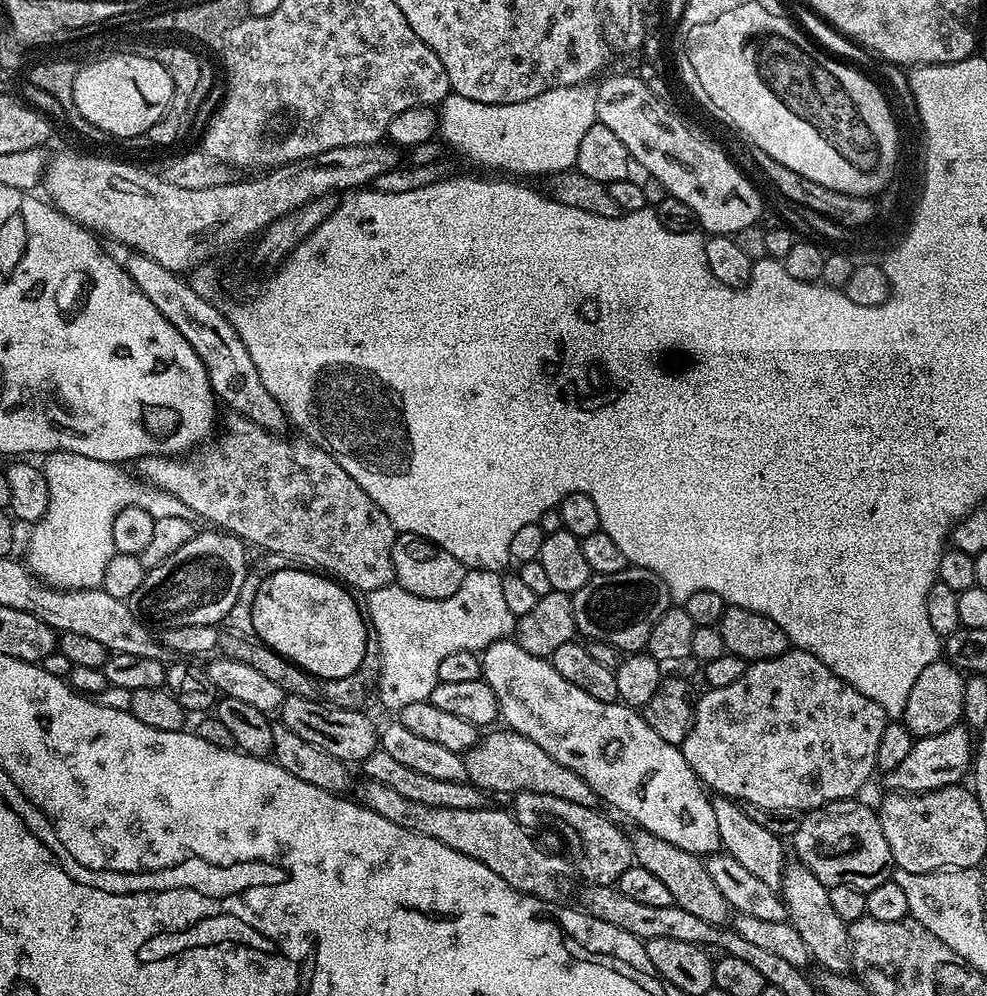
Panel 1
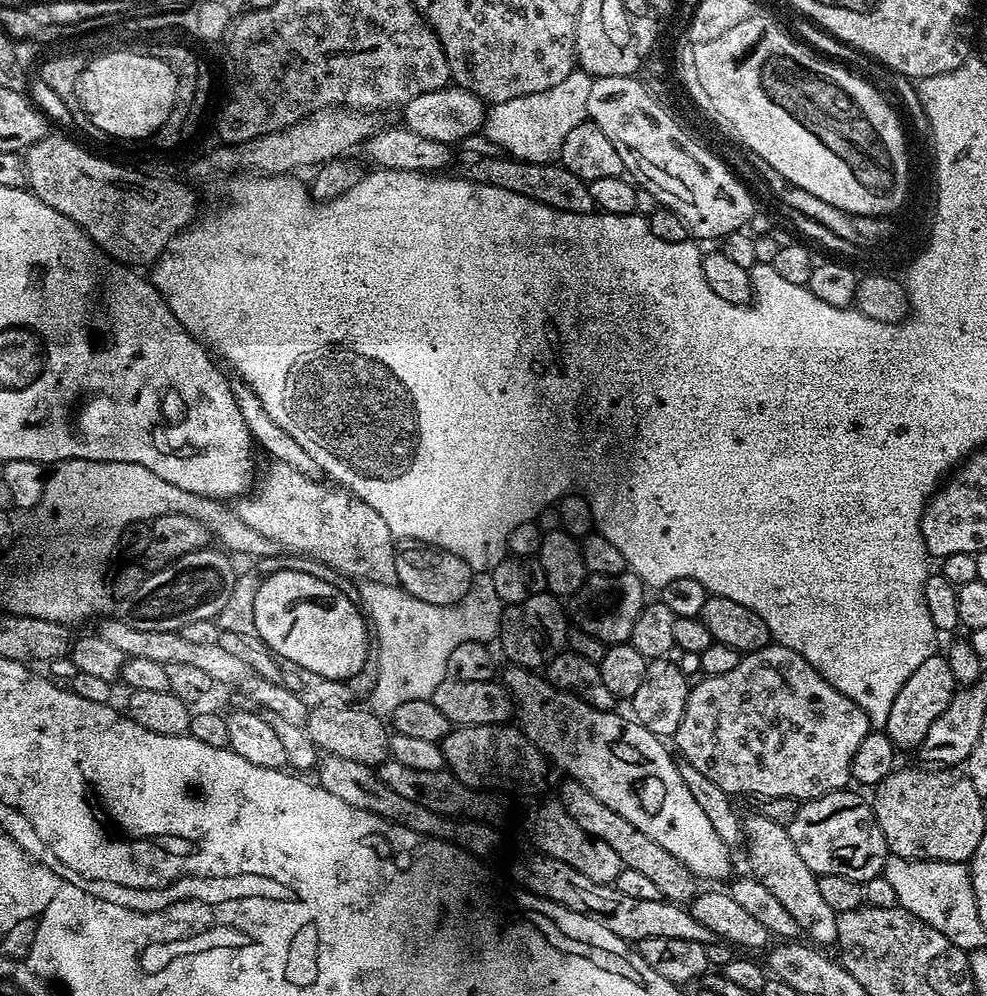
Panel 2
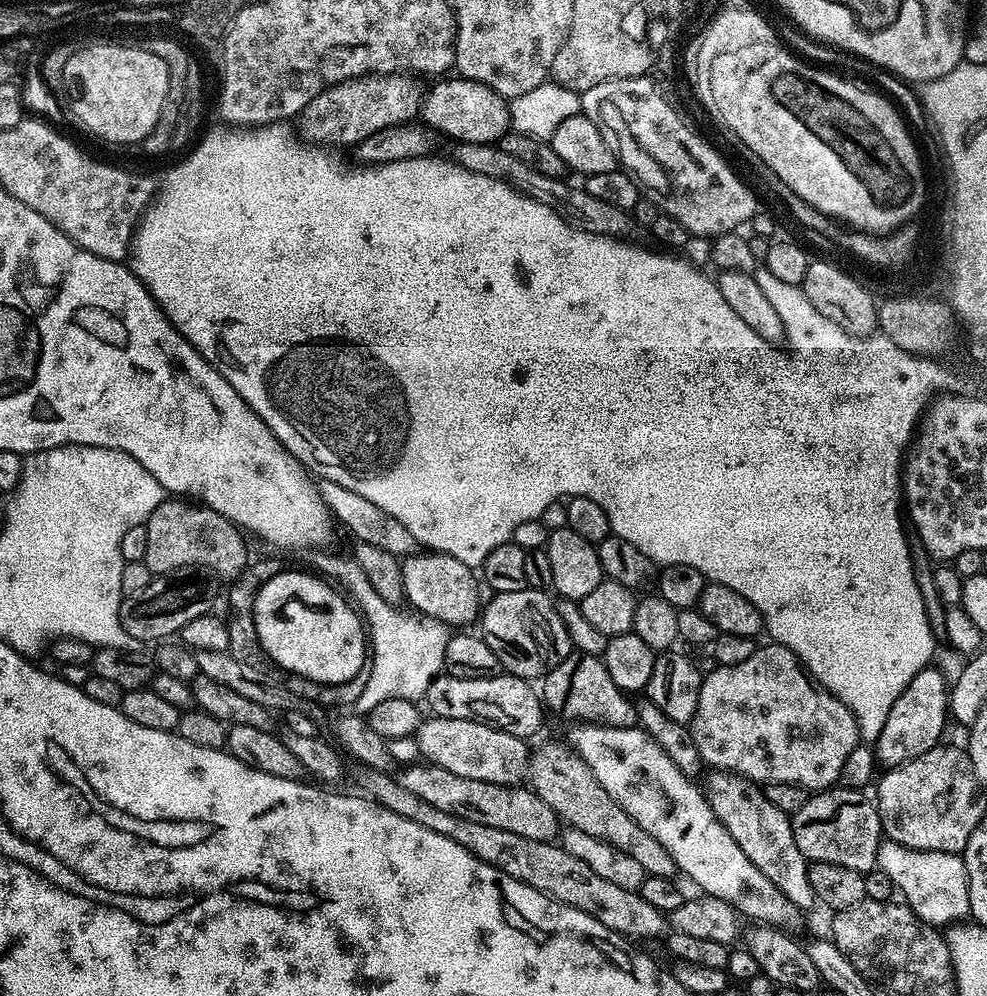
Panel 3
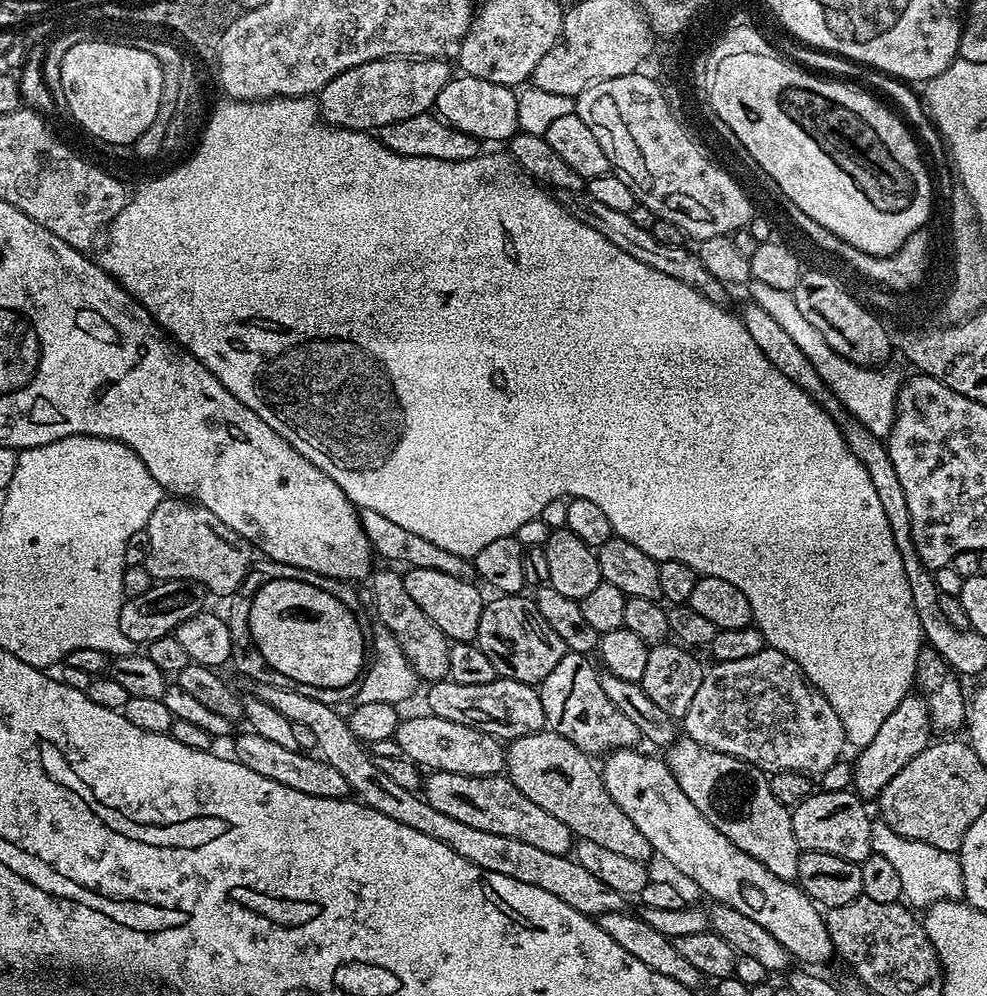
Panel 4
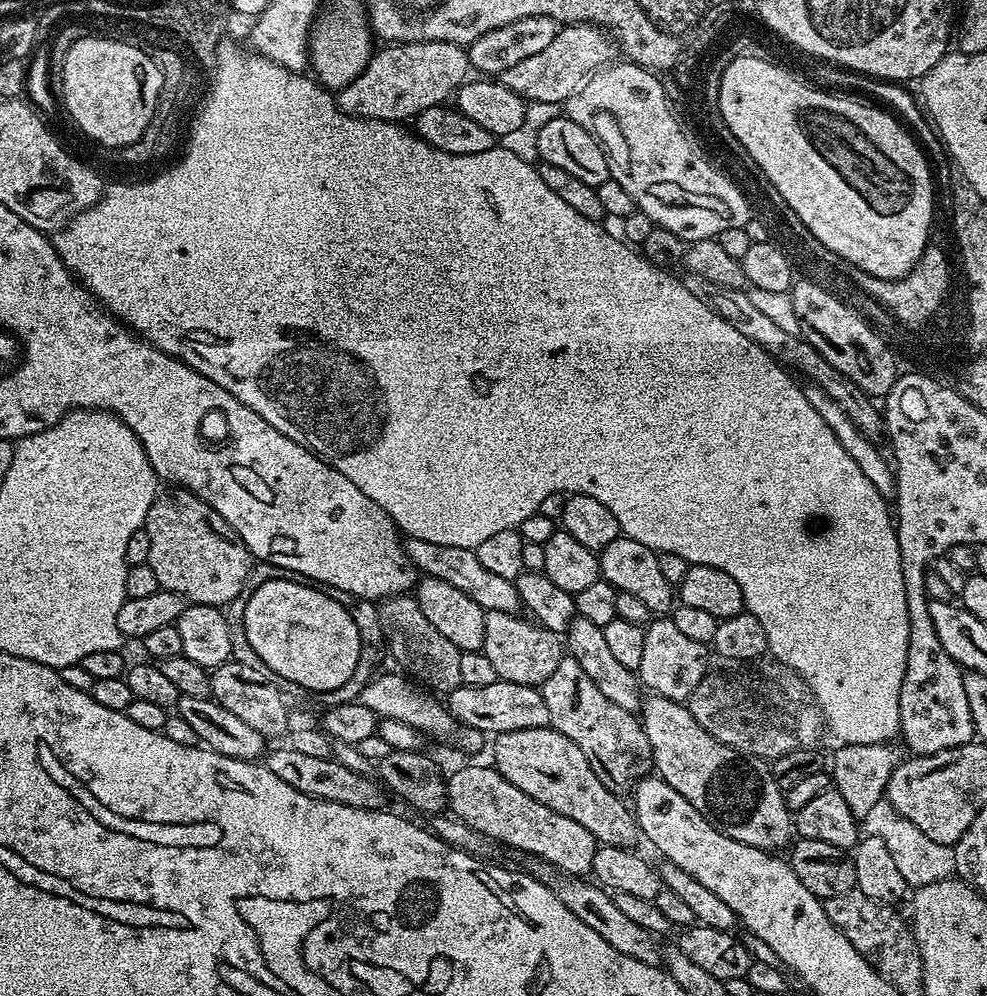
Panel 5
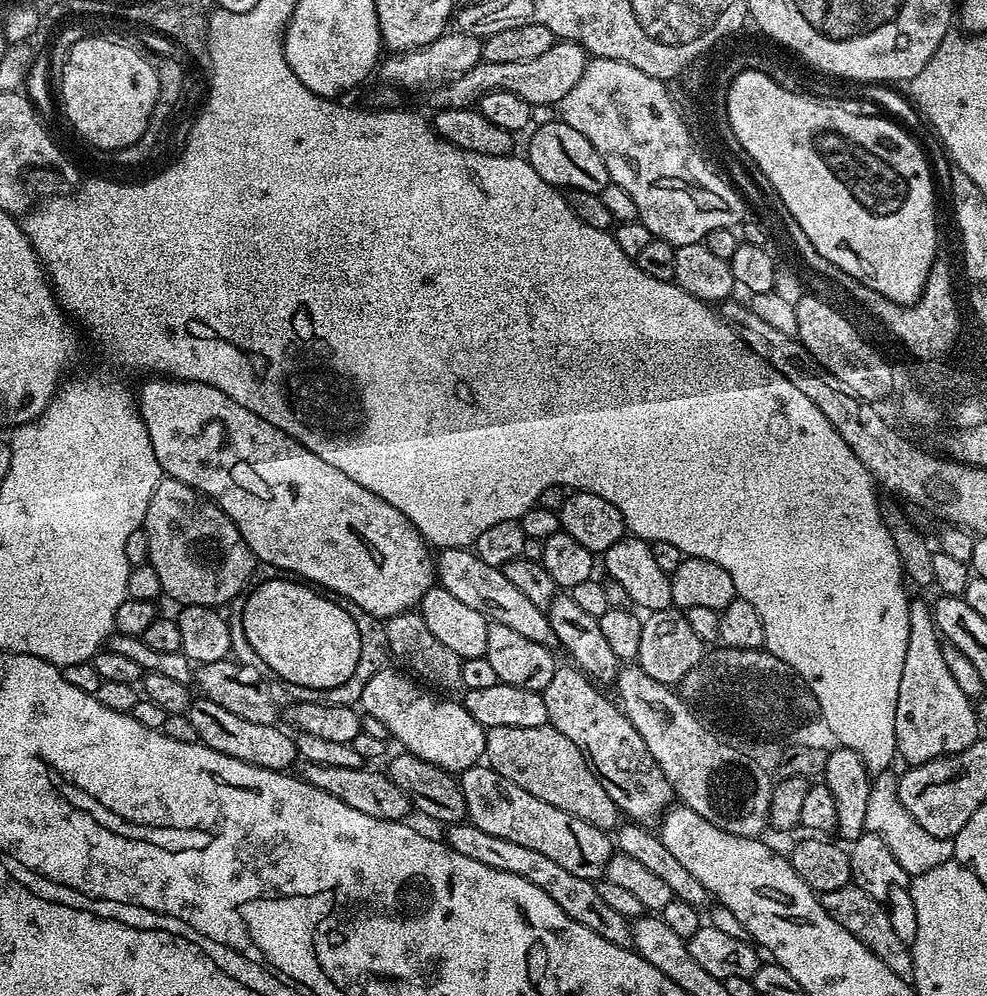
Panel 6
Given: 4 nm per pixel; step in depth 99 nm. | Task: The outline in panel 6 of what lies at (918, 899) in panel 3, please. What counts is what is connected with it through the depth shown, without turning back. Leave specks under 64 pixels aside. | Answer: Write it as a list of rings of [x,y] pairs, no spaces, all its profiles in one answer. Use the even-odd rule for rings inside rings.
[[[889,770],[878,772],[871,777],[870,799],[866,802],[866,822],[864,831],[878,834],[890,847],[890,852],[897,859],[898,864],[908,872],[910,876],[924,873],[934,866],[945,864],[953,859],[952,841],[946,838],[938,838],[938,834],[929,834],[918,822],[914,822],[914,814],[902,806],[898,798],[898,786],[900,785],[897,773]]]

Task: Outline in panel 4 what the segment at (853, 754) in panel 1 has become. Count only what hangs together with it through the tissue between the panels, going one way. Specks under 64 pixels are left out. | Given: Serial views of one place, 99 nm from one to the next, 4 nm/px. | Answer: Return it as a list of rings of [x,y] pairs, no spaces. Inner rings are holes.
[[[766,646],[758,654],[753,654],[751,658],[741,658],[739,662],[722,662],[721,660],[717,660],[711,666],[713,668],[709,667],[705,671],[702,678],[702,686],[698,686],[698,690],[694,693],[694,698],[686,710],[686,714],[682,717],[682,732],[685,737],[693,739],[694,742],[700,743],[704,747],[708,747],[711,751],[718,751],[722,754],[732,755],[736,759],[745,760],[746,763],[760,768],[765,774],[781,772],[782,770],[805,774],[819,774],[830,770],[830,766],[834,766],[834,762],[841,759],[843,752],[840,751],[846,748],[842,722],[838,718],[834,706],[830,706],[830,702],[826,702],[823,694],[808,681],[806,674],[798,666],[798,662],[794,662],[794,658],[782,654],[777,648]]]

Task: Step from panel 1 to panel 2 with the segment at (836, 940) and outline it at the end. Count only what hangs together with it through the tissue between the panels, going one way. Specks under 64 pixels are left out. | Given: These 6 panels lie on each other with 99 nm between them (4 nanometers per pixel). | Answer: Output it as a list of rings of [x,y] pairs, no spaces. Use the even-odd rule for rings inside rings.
[[[757,814],[756,817],[747,819],[746,834],[748,842],[752,844],[750,860],[753,864],[753,875],[762,881],[763,885],[785,906],[795,919],[797,919],[801,931],[815,945],[833,945],[837,938],[838,914],[827,905],[819,891],[819,877],[814,873],[794,846],[785,825],[776,823],[768,816]]]

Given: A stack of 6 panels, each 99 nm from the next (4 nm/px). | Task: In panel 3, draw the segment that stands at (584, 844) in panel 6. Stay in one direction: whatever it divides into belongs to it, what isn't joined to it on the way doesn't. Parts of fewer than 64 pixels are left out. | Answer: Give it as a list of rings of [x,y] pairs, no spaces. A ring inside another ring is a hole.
[[[417,762],[401,772],[404,773],[399,773],[398,779],[406,790],[445,814],[466,818],[466,822],[482,822],[482,826],[494,826],[494,830],[510,830],[510,834],[519,834],[522,838],[551,841],[555,835],[558,826],[556,811],[546,806],[531,787],[458,778],[458,774],[450,774],[450,770],[442,770],[427,762]]]

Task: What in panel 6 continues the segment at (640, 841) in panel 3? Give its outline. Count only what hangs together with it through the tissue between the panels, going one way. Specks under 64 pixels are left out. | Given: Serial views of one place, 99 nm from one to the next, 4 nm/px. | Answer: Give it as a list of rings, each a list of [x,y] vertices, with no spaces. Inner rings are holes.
[[[551,724],[542,726],[494,726],[484,734],[484,755],[487,763],[497,772],[502,780],[508,780],[514,786],[522,786],[534,798],[542,798],[550,806],[558,810],[566,810],[566,814],[574,814],[574,818],[582,818],[582,822],[590,822],[590,826],[612,830],[621,823],[622,813],[617,808],[614,798],[606,794],[602,782],[598,782],[596,773],[588,764],[588,759]]]

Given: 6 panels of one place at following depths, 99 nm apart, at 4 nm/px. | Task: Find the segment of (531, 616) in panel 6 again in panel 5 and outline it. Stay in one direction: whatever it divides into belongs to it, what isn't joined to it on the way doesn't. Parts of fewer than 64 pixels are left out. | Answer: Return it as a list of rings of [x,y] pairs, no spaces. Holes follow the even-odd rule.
[[[409,539],[406,544],[408,559],[412,561],[412,567],[417,573],[430,578],[442,578],[442,582],[450,582],[450,586],[458,586],[466,598],[472,598],[485,610],[493,612],[519,613],[522,605],[518,598],[518,590],[515,583],[491,570],[486,570],[482,562],[478,562],[475,551],[462,546],[442,546],[438,542],[426,542],[425,540]]]

